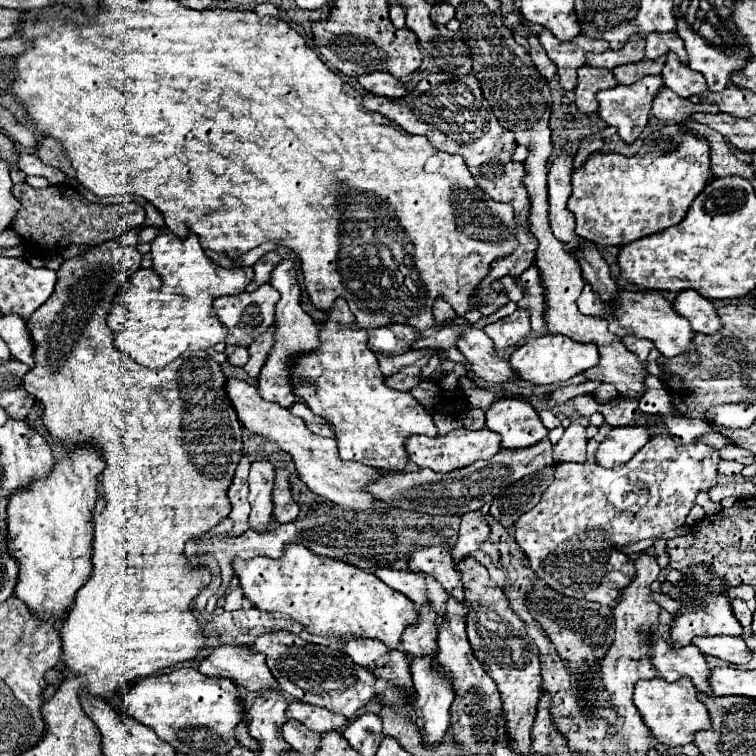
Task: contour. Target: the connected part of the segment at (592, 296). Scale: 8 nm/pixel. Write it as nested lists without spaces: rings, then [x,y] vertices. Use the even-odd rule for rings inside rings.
[[[585,284],[585,290],[582,290],[577,300],[577,306],[582,314],[605,316],[605,308],[603,308],[603,304],[601,304],[601,298],[591,290],[589,284]]]

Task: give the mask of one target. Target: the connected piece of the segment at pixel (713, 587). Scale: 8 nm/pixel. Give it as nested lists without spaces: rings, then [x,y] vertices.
[[[699,564],[699,566],[691,566],[689,572],[683,576],[681,582],[671,584],[671,582],[661,582],[661,592],[671,596],[673,590],[681,592],[681,598],[677,600],[681,604],[681,612],[677,612],[677,616],[671,622],[669,634],[673,644],[679,648],[683,644],[689,644],[695,636],[717,636],[717,634],[735,634],[741,636],[743,634],[743,626],[737,624],[737,618],[733,616],[733,608],[731,608],[731,600],[727,596],[727,588],[725,582],[721,582],[721,578],[709,568],[709,564]]]

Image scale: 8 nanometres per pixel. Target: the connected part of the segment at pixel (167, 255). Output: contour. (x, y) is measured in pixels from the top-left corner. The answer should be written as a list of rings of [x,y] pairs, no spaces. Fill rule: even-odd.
[[[159,228],[159,234],[155,236],[155,240],[151,242],[151,256],[153,256],[153,270],[159,274],[159,278],[163,280],[163,290],[171,292],[171,294],[185,294],[185,296],[211,296],[213,300],[217,296],[225,296],[225,294],[237,294],[243,292],[245,286],[251,282],[253,278],[253,268],[221,268],[217,266],[213,260],[209,260],[205,256],[205,252],[199,246],[197,236],[189,234],[187,238],[179,238],[171,232],[165,232],[163,228]]]

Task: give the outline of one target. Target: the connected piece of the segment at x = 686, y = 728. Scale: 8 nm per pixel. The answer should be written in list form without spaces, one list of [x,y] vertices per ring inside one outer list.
[[[663,678],[639,680],[635,684],[633,702],[635,702],[643,722],[655,734],[655,738],[669,746],[689,744],[697,730],[711,728],[707,708],[697,700],[697,688],[693,688],[693,682],[689,678],[681,678],[677,682],[667,682]]]

